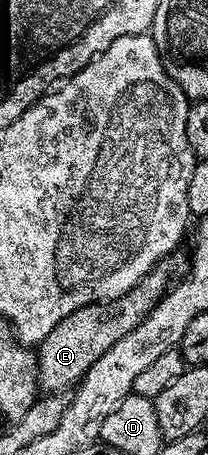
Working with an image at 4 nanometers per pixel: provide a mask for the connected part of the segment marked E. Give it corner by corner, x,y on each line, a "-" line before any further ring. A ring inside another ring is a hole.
157,266
117,300
108,298
98,304
87,304
62,318
62,322
58,322
58,326
50,330
48,337
41,340
38,345
36,375
40,392
67,393
73,386
79,385
90,370
90,366
98,362
98,358
106,354
106,350
110,350
110,346
114,346
118,338
130,334
134,326
138,326
152,313
152,307
159,302
169,284
167,270
164,266

